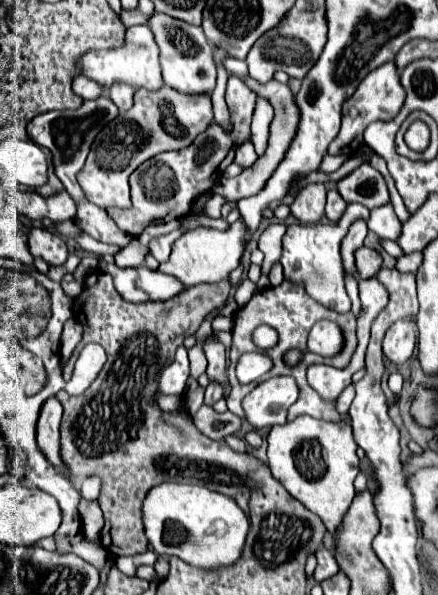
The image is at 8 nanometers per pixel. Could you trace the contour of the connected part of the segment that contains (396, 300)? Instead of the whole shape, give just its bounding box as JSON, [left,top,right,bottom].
[366,267,418,353]

